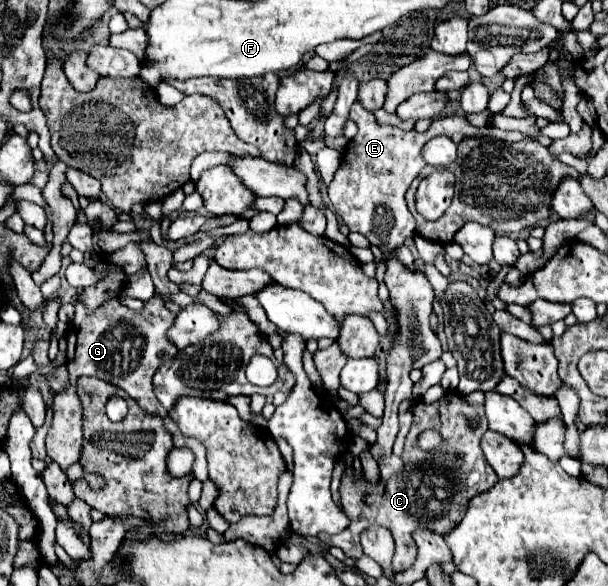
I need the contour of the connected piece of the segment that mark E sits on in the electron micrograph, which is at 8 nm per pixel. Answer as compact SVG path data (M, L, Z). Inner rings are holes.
M358 102L352 104L350 118L358 124L358 134L346 146L342 164L336 170L332 182L328 184L328 196L330 196L330 202L334 206L334 212L342 218L342 222L350 228L350 232L364 234L370 240L370 244L378 246L384 254L390 254L394 248L402 246L408 236L416 234L416 222L406 206L404 194L424 166L424 160L420 156L420 148L430 138L440 136L440 134L452 134L452 140L458 142L458 140L470 138L470 136L476 136L476 138L490 136L494 140L504 140L504 142L538 140L545 147L548 147L553 141L545 136L532 138L532 136L526 136L526 134L516 132L516 130L514 132L498 130L494 126L472 128L472 124L462 116L438 118L422 134L402 132L398 128L380 128L378 124L374 124L372 112L364 110Z

